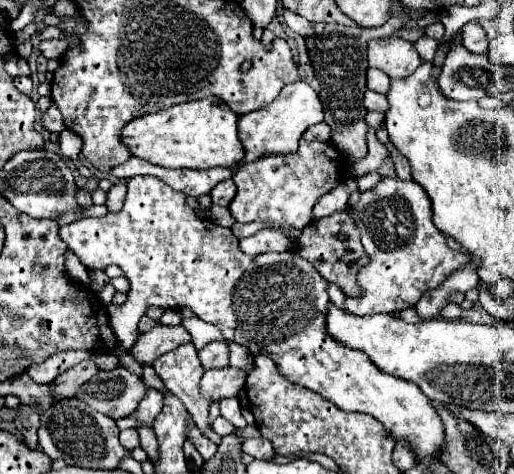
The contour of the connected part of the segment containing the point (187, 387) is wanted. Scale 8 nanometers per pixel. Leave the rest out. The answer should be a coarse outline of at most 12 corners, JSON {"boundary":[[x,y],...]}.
{"boundary":[[193,345],[153,361],[153,369],[183,401],[193,423],[213,443],[209,401],[199,393],[201,361]]}

